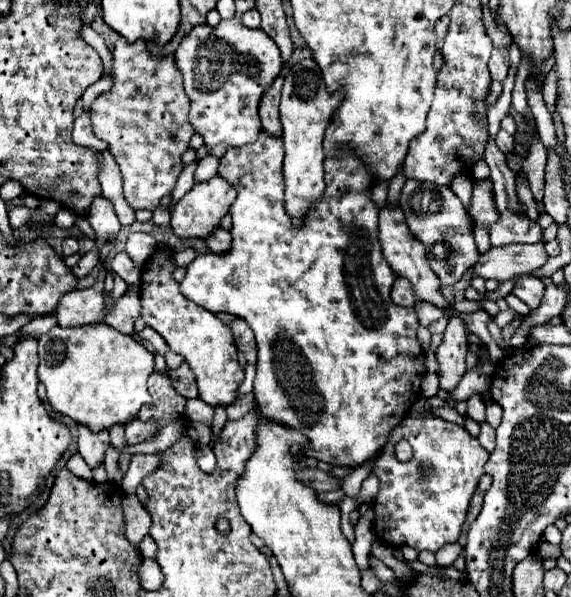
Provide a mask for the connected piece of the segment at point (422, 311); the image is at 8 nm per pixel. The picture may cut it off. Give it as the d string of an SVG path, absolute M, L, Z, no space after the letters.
M418 301L416 305L414 305L414 311L416 311L416 315L418 315L418 321L420 321L420 325L424 325L424 327L428 327L434 319L438 319L440 315L450 315L450 309L438 309L438 307L434 307L434 305L430 305L430 303L422 303L422 301Z

